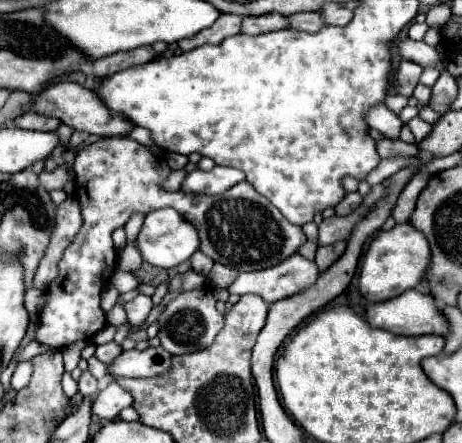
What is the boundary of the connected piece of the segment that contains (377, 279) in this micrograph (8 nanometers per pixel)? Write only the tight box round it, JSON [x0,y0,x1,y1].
[359,224,431,302]

